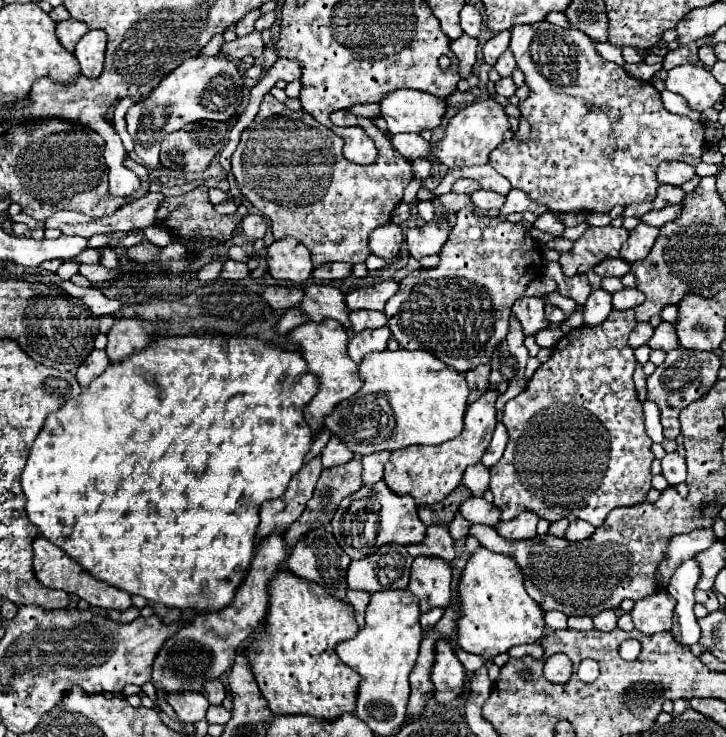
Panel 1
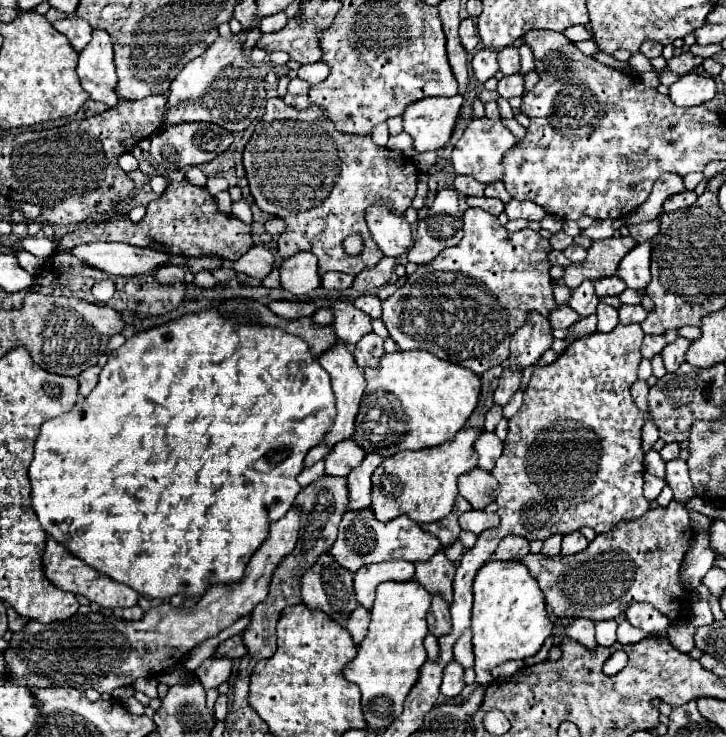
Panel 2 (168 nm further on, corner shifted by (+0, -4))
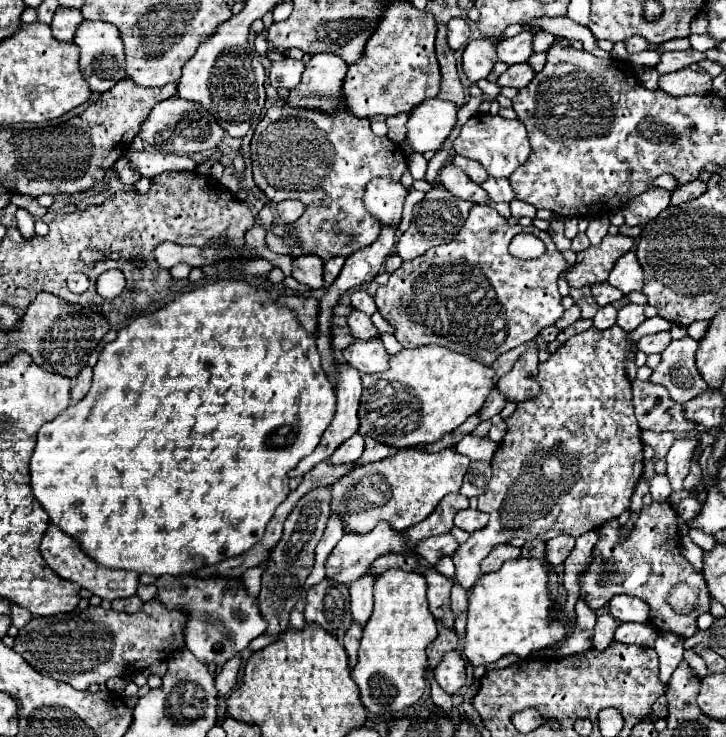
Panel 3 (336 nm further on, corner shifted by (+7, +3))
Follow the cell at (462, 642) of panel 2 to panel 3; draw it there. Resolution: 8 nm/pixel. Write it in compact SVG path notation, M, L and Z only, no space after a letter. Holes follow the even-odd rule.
M454 583L454 587L452 587L452 613L458 617L468 611L466 607L468 607L468 593L458 583Z

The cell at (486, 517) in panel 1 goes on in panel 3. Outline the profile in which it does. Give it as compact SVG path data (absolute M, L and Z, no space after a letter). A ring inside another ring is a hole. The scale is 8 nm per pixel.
M464 509L464 511L458 511L456 517L454 517L454 525L472 533L476 529L482 529L488 525L488 513L482 513L478 509Z

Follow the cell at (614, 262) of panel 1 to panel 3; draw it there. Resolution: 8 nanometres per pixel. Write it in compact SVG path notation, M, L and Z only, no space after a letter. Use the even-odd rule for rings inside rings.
M604 281L604 283L592 285L592 295L594 295L594 299L596 299L598 305L606 305L606 303L618 301L624 293L622 291L616 291L616 287L612 287L610 283Z

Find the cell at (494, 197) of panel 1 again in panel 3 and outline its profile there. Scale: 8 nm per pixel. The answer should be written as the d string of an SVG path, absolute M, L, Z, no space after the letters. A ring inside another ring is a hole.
M446 165L440 171L440 181L442 181L444 189L448 189L458 199L464 199L470 203L488 203L490 201L488 193L480 185L472 183L468 179L468 175L462 173L456 165Z

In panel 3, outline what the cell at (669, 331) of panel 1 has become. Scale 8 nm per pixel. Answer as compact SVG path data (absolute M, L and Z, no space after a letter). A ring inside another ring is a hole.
M688 335L678 341L672 341L662 351L662 361L650 377L652 383L664 385L674 401L684 403L708 389L708 385L704 383L694 365L696 347L698 341Z

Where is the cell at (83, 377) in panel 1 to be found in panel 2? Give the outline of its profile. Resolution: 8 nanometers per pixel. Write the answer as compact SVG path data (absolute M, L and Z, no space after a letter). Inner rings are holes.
M91 366L79 376L79 394L81 396L89 396L89 392L97 386L99 372L101 372L101 366Z

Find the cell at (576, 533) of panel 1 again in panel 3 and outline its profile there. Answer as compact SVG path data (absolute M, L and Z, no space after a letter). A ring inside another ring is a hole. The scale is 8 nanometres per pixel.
M560 535L556 539L550 539L546 543L546 559L552 565L562 565L574 547L574 541L576 539L572 539L572 535Z

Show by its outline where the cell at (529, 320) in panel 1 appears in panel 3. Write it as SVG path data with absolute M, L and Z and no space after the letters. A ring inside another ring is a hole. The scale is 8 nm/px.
M530 343L528 351L514 363L512 371L508 375L498 379L498 389L506 395L510 401L526 401L538 395L538 347L536 343Z

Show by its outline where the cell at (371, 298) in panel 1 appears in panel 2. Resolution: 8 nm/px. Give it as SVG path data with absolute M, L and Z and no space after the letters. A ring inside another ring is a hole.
M363 294L353 304L371 318L381 318L381 300L375 294Z

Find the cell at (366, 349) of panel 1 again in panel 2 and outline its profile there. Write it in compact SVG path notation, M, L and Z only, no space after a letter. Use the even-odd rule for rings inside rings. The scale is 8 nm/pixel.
M367 334L363 336L353 350L355 362L361 368L379 368L379 358L385 354L383 350L383 338L379 338L377 334Z

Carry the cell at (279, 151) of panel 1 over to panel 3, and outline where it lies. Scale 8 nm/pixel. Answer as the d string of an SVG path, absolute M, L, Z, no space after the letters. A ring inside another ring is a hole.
M278 99L274 105L270 105L264 119L256 125L250 143L250 161L258 189L272 203L280 203L284 199L296 199L304 203L306 213L290 225L288 237L292 237L304 253L316 253L324 263L336 255L348 257L352 251L356 251L356 247L368 247L376 241L376 235L380 235L380 225L364 211L364 187L374 177L390 177L400 181L402 173L408 169L408 161L404 151L400 151L400 145L388 137L376 137L370 129L370 119L358 119L346 115L346 111L328 115L320 109L292 107L284 99Z

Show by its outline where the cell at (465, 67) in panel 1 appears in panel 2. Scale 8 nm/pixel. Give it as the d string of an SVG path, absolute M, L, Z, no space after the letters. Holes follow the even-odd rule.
M463 96L413 102L403 114L403 130L413 138L413 150L427 152L443 148L455 130L461 104Z

